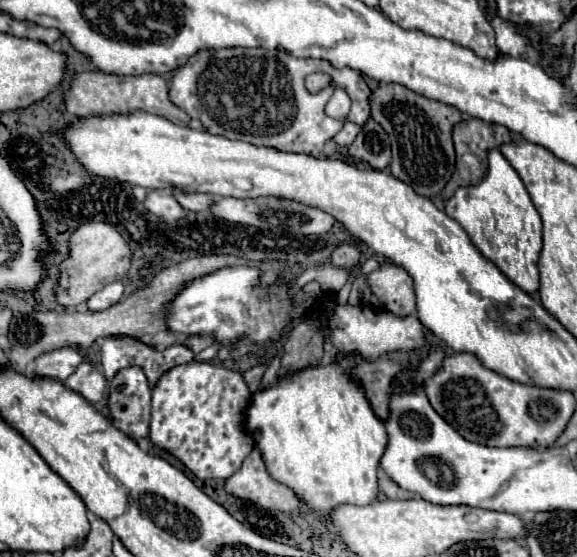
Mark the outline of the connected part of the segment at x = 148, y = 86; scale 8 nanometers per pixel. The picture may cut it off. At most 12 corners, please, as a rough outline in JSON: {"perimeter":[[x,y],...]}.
{"perimeter":[[76,73],[64,105],[76,117],[190,117],[168,99],[160,75]]}

